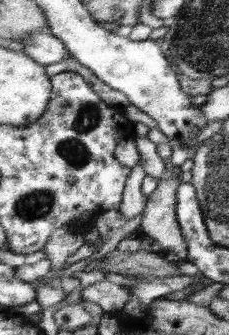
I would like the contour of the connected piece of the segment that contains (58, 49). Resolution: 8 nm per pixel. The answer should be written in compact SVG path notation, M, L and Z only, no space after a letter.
M49 31L35 32L27 36L22 43L23 51L43 65L59 63L59 61L69 57L63 42L58 37L51 35Z

